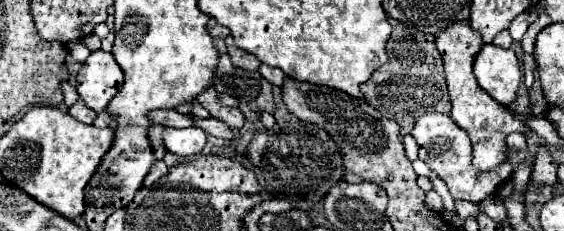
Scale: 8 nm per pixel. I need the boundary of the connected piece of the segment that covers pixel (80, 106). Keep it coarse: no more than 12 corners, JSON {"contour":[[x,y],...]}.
{"contour":[[82,100],[68,108],[68,114],[84,124],[92,124],[96,112]]}

